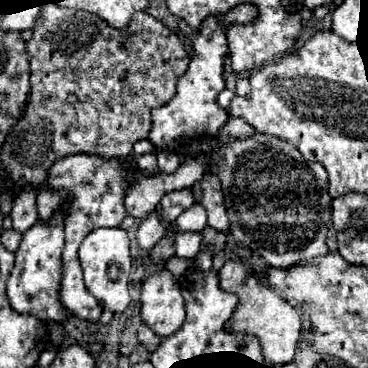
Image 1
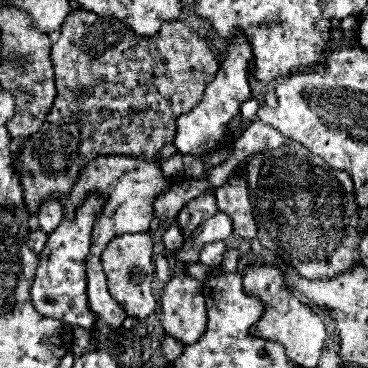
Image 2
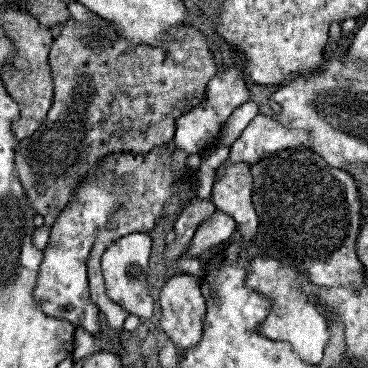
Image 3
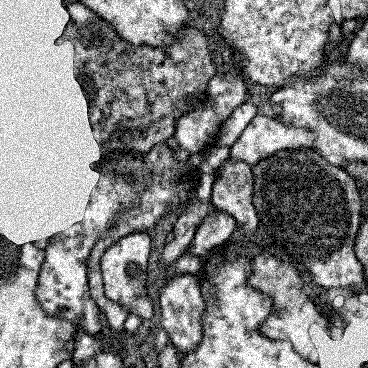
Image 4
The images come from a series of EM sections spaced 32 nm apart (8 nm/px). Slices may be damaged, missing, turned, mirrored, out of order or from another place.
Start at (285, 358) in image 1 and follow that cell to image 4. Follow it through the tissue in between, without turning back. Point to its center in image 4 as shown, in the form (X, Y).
(297, 318)

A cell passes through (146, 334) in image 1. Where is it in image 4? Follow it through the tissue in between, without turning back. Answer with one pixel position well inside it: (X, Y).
(170, 361)

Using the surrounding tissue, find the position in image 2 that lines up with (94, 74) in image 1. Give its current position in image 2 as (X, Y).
(121, 79)

